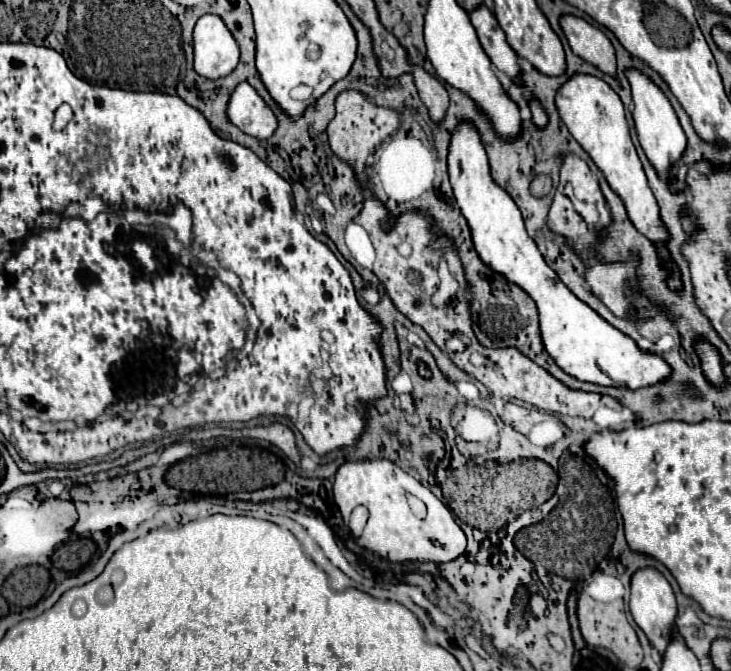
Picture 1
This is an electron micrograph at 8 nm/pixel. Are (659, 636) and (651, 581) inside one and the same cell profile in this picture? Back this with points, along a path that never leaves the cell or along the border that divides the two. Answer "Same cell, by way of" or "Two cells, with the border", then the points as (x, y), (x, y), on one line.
Same cell, by way of (656, 609)

